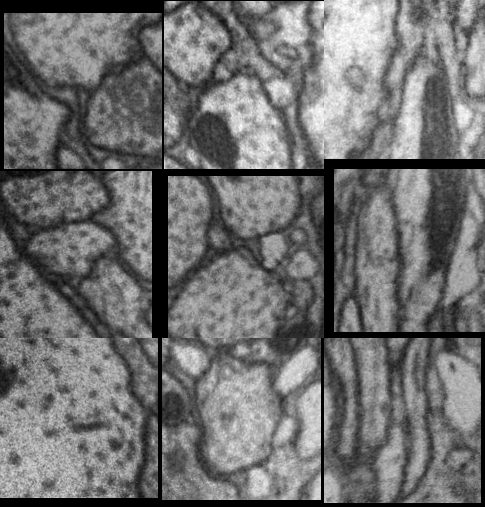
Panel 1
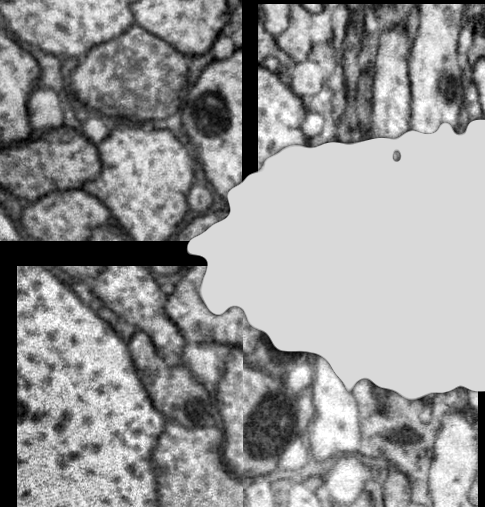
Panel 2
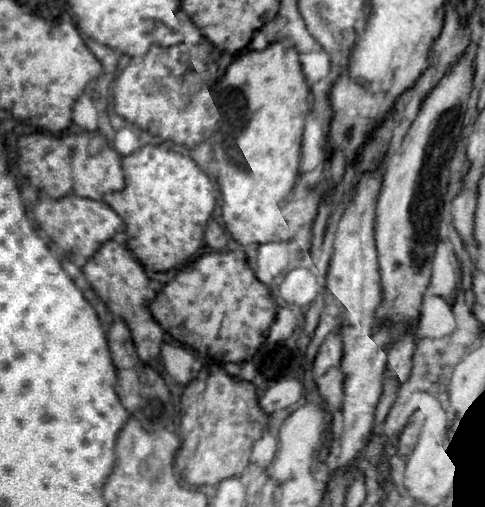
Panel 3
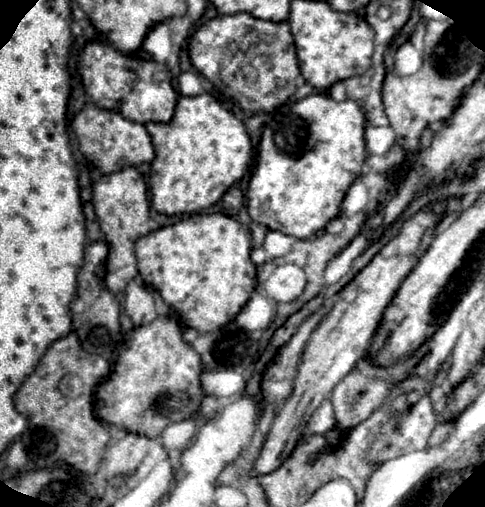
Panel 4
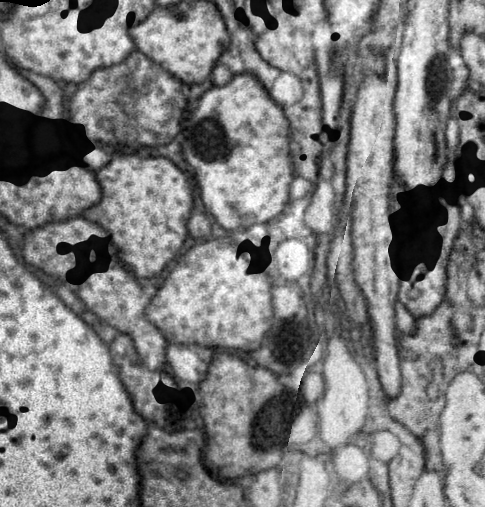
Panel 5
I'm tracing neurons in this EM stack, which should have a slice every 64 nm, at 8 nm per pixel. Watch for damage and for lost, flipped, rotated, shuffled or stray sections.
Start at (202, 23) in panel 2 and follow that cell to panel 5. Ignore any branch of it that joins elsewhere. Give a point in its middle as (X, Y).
(189, 40)

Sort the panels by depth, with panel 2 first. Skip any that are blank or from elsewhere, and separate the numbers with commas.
2, 5, 4, 3, 1

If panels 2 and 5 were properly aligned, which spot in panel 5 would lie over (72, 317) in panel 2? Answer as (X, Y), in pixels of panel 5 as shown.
(54, 316)

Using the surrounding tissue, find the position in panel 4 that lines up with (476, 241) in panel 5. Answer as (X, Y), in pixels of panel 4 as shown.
(429, 390)

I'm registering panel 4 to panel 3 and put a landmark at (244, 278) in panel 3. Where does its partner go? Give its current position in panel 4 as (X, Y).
(237, 255)

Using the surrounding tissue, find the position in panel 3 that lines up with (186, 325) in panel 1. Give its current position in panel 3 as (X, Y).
(174, 315)

